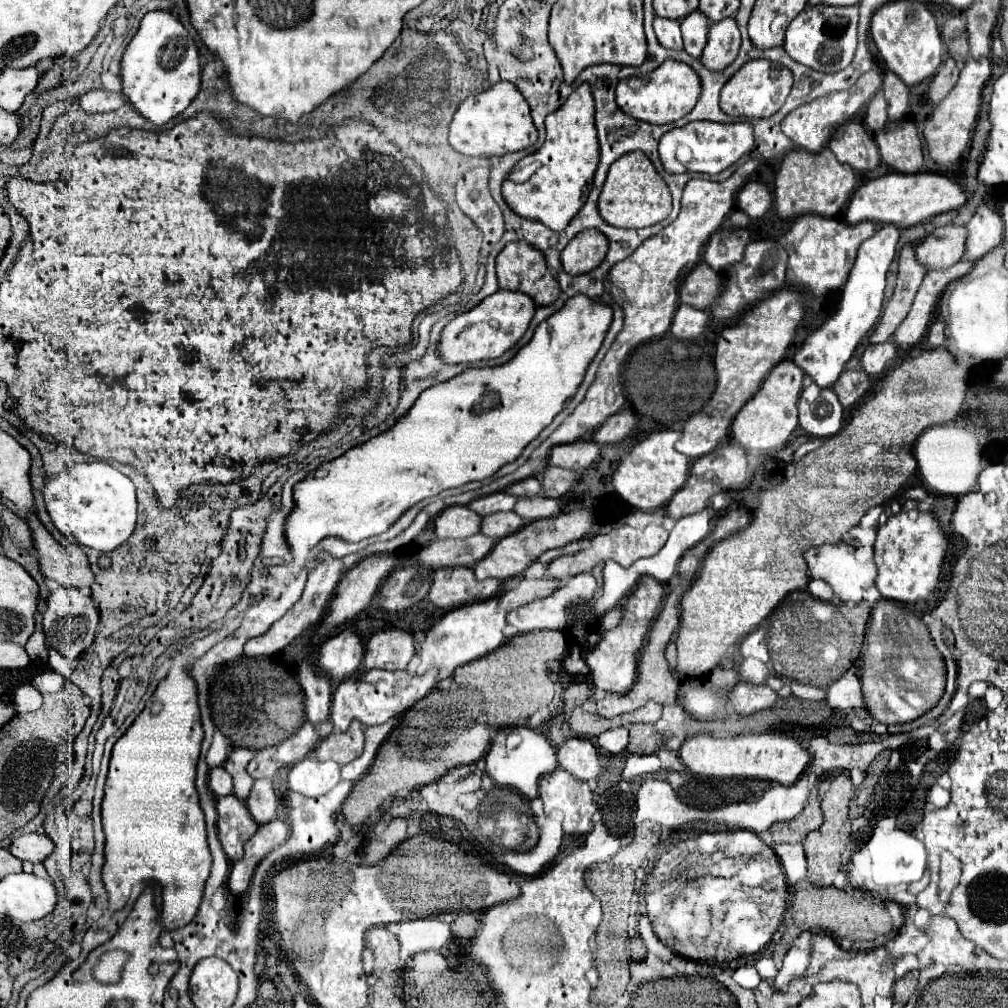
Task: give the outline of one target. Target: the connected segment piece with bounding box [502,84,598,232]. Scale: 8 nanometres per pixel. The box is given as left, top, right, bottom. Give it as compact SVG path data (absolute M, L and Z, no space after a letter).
M588 84L578 86L556 112L546 116L546 142L538 152L522 158L516 166L526 166L534 160L542 164L534 172L534 176L526 184L514 184L506 180L502 186L502 196L508 208L520 218L536 220L546 224L554 232L562 232L586 202L598 166L594 100Z

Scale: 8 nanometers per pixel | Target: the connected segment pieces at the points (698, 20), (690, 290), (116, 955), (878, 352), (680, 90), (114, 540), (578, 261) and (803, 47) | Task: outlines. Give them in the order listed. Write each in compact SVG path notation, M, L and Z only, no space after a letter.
M700 10L692 12L690 16L686 16L686 20L682 20L682 38L684 38L684 50L692 56L692 58L700 58L704 44L706 44L706 36L708 36L708 20L706 16L702 16Z
M702 262L698 264L698 268L694 268L694 272L690 272L690 276L686 276L686 280L678 290L678 296L680 302L692 304L698 310L706 310L718 296L720 286L722 286L722 274L714 272Z
M106 952L98 964L94 966L94 978L98 982L118 982L120 980L120 974L122 974L122 968L128 960L128 954L126 952Z
M892 340L882 344L870 344L860 358L860 366L868 376L878 376L884 372L888 360L892 360L894 354L896 354L896 346L892 344Z
M666 60L652 74L642 76L642 80L644 84L638 88L630 88L632 86L630 78L620 80L616 86L618 108L622 108L622 112L626 112L628 116L634 116L636 120L650 122L650 124L670 124L686 116L696 106L696 100L700 94L700 80L698 80L698 74L682 62Z
M82 462L82 464L74 464L70 466L66 472L60 472L52 478L46 480L44 490L44 504L46 510L54 522L54 526L68 538L76 538L76 542L100 550L100 552L110 552L114 548L118 548L120 544L124 544L136 524L136 492L134 492L134 484L128 476L124 476L116 466L108 464L108 462Z
M584 230L570 240L570 244L562 250L562 268L572 276L586 274L594 270L608 252L608 240L598 230Z
M858 6L806 8L790 22L790 28L786 28L786 40L782 48L798 64L804 64L814 72L834 74L844 70L852 62L852 56L856 50L856 28L858 28Z

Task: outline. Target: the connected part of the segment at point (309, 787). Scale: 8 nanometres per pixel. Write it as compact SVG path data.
M304 758L288 772L290 790L304 796L322 796L340 782L340 766L332 760L320 762L316 758Z

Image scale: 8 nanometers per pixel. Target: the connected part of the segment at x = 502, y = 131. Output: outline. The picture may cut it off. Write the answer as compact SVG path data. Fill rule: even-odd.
M498 82L468 96L454 112L448 142L466 156L504 156L532 146L538 138L524 96L510 82Z

